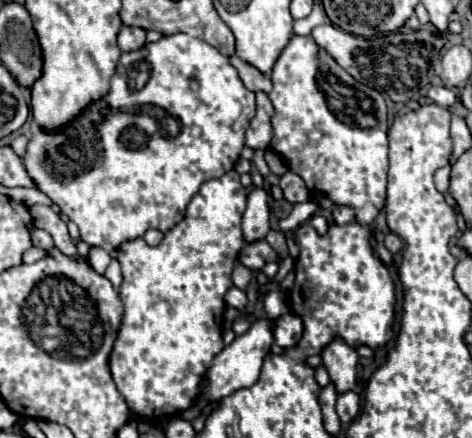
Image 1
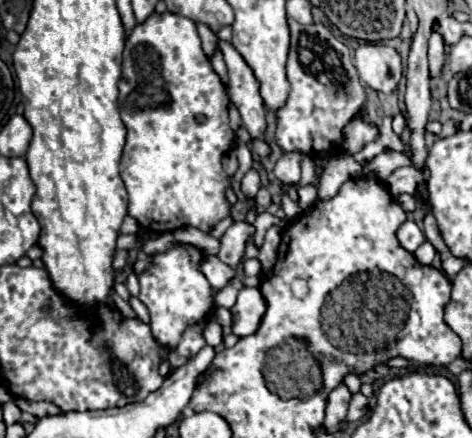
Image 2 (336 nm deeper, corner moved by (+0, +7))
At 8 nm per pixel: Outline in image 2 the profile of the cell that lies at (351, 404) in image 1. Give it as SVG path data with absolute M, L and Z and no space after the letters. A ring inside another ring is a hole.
M360 392L354 394L352 400L350 400L350 408L348 408L348 416L346 416L346 420L348 420L348 422L362 420L362 418L366 416L366 412L368 412L368 398L362 396Z

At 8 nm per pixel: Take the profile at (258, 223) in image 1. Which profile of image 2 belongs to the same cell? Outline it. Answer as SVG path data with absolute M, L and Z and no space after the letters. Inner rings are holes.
M234 222L224 236L220 238L220 252L218 258L230 266L236 266L246 250L250 238L254 238L254 226L248 222Z

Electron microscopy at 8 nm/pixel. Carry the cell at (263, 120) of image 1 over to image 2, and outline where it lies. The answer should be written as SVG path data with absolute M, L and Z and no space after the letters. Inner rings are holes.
M220 42L220 48L228 68L230 100L242 116L242 126L250 132L252 138L264 140L268 108L260 96L260 82L230 42Z

